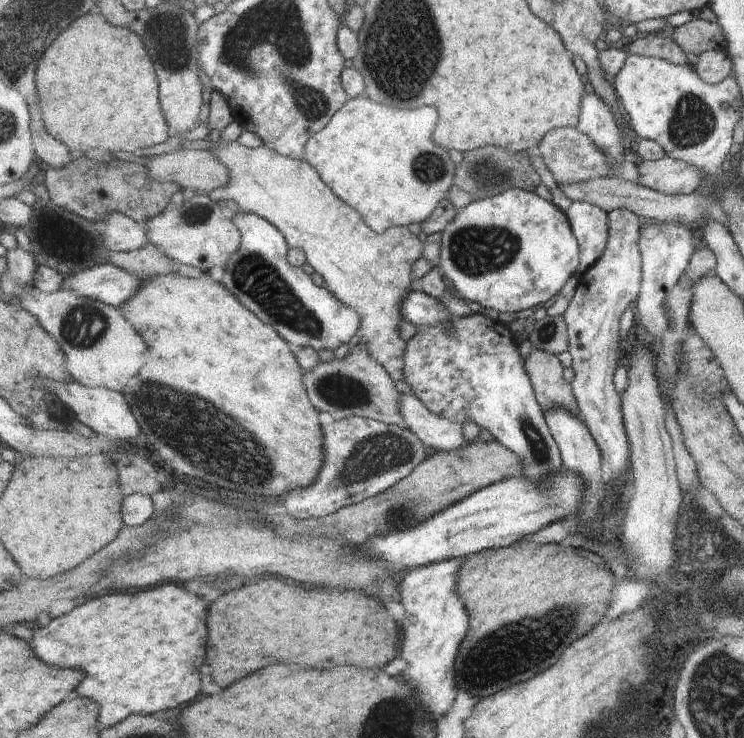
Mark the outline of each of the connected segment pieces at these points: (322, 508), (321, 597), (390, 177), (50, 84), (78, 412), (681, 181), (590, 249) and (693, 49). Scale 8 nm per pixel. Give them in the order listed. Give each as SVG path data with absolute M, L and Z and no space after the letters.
M352 416L324 426L325 462L317 480L284 497L282 510L304 521L316 521L343 507L377 496L407 478L428 456L424 442L409 429Z
M261 580L261 582L255 582L255 584L243 586L241 590L219 595L210 604L205 622L207 627L209 627L209 664L213 668L213 682L219 684L221 688L227 688L229 684L245 678L247 674L257 672L257 670L267 668L267 666L277 664L277 662L281 662L281 664L299 664L299 666L303 666L307 670L313 670L313 668L317 668L317 670L331 668L331 662L333 662L333 666L341 666L341 664L347 666L347 662L349 662L351 666L357 666L357 668L383 668L385 664L389 664L391 660L398 658L400 650L401 630L399 623L387 615L383 604L377 604L373 598L367 598L359 590L357 592L333 592L329 588L309 588L307 590L303 586L291 586L291 584L281 582L281 580Z
M369 97L352 98L333 116L333 120L320 133L309 140L305 158L319 172L329 188L345 204L352 206L379 234L387 229L425 222L437 206L450 196L456 181L458 164L451 158L449 150L435 144L433 132L439 122L439 112L433 106L419 110L397 110L391 106L377 104Z
M87 12L75 20L45 52L36 70L36 85L47 132L59 142L67 142L73 150L89 152L99 148L109 152L133 152L169 141L171 130L161 104L161 81L148 47L133 30L117 28L99 12Z
M43 380L43 384L55 394L61 402L64 402L71 411L75 412L74 418L91 428L95 434L107 435L115 440L133 442L139 434L142 434L136 414L133 414L129 406L128 398L124 393L105 387L89 387L77 381L55 382L55 380Z
M669 157L655 162L636 159L636 165L641 173L640 185L664 195L692 193L703 179L701 170L697 170L695 166Z
M571 202L566 213L580 243L580 265L574 275L579 280L608 248L609 213L589 202Z
M692 17L683 25L673 27L673 42L685 54L695 54L695 56L715 49L726 53L727 48L721 28L714 22L698 17Z

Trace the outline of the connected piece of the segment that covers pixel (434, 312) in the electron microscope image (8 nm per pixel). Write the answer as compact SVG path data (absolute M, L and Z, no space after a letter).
M412 289L401 304L401 314L404 314L405 321L416 326L435 326L450 322L452 316L445 304L417 289Z

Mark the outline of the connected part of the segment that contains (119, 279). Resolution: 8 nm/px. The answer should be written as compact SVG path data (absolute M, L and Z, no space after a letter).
M103 263L64 276L60 290L71 290L83 298L119 307L133 294L137 294L141 284L142 279L137 278L135 274L129 274L120 266Z

